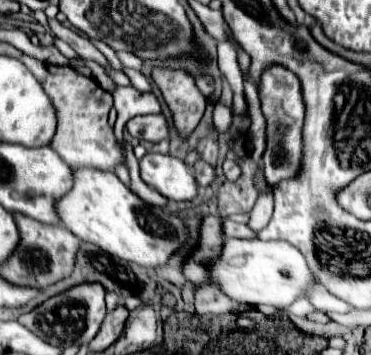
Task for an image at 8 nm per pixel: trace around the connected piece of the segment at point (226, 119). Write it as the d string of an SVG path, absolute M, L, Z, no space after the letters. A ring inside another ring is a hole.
M215 106L215 112L213 112L213 122L215 122L215 128L217 132L229 132L231 124L233 124L233 114L229 108L225 106Z

